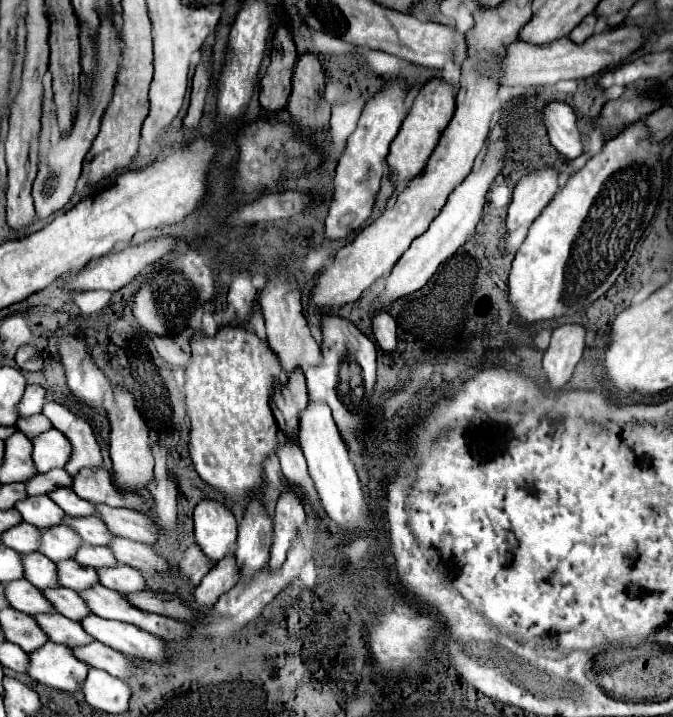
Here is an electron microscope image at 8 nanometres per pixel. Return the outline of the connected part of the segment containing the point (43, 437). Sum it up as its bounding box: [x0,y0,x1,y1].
[32,428,72,472]

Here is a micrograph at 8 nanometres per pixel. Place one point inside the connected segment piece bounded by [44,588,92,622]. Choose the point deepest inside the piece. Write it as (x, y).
(67, 602)

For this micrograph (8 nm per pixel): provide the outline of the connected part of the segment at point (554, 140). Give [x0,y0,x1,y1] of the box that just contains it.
[544,102,582,160]

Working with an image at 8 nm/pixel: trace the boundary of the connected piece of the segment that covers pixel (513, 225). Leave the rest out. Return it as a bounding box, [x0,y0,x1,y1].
[508,166,558,232]

